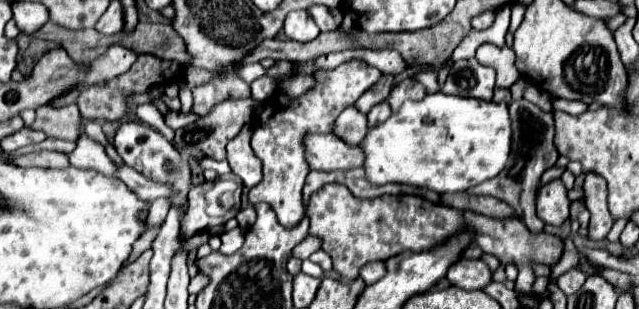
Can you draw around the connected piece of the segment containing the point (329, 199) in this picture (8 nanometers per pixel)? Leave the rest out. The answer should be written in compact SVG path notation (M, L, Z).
M338 183L324 185L310 197L308 217L310 233L324 241L322 249L332 257L334 269L342 273L344 279L356 279L360 267L370 261L390 259L402 251L430 251L442 245L448 237L468 231L472 235L472 245L498 257L500 261L500 269L492 273L492 281L503 282L506 279L506 265L518 263L518 289L530 293L534 283L530 263L538 261L554 265L564 249L560 237L548 233L532 235L514 215L506 219L486 217L474 211L460 211L442 203L432 203L420 195L382 195L374 199L358 199L348 191L348 187Z

